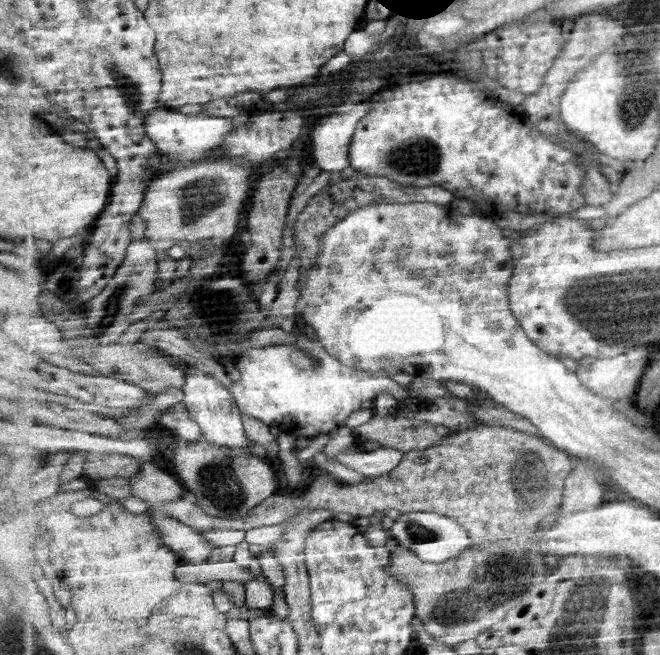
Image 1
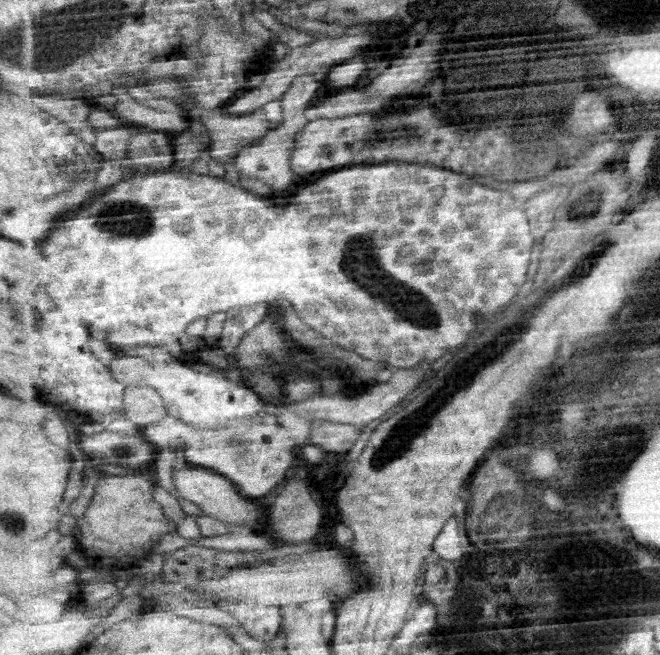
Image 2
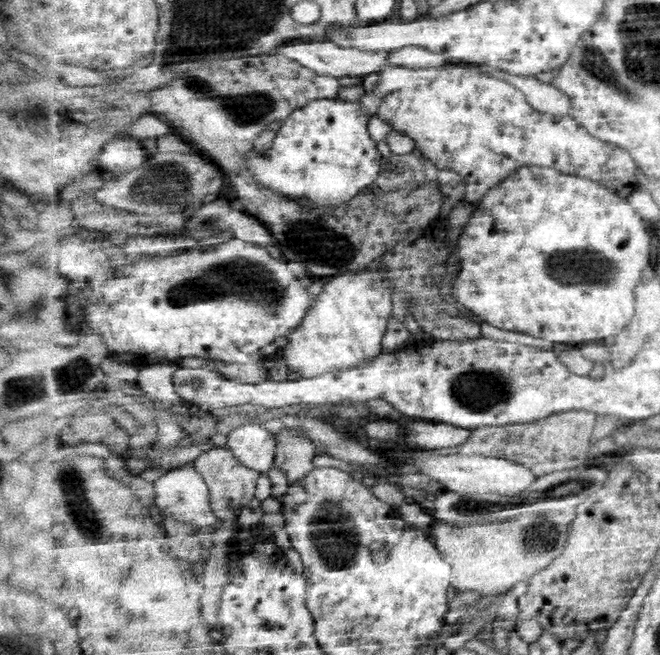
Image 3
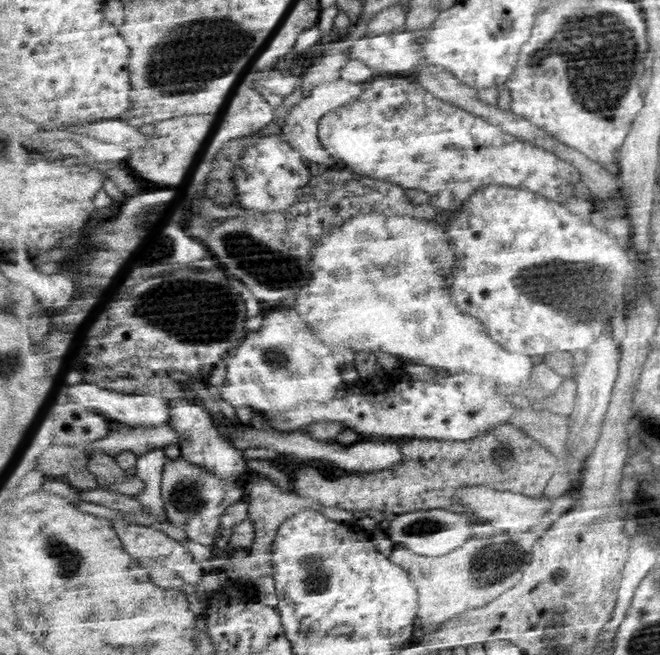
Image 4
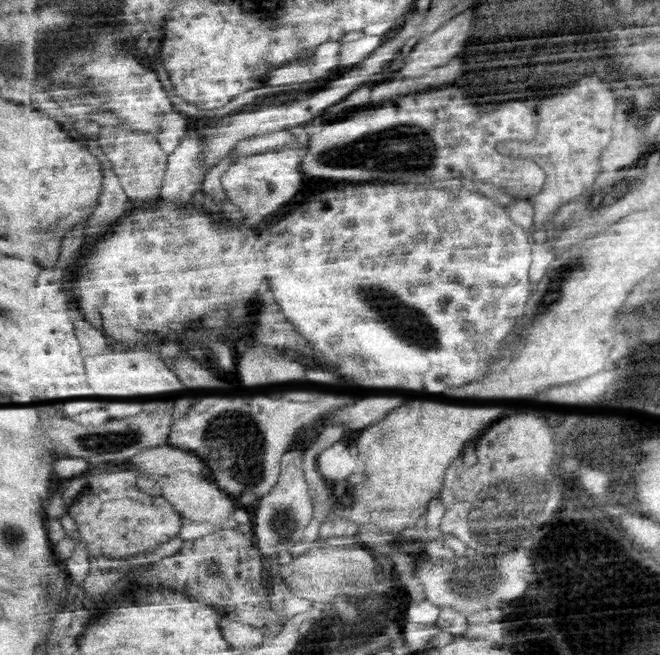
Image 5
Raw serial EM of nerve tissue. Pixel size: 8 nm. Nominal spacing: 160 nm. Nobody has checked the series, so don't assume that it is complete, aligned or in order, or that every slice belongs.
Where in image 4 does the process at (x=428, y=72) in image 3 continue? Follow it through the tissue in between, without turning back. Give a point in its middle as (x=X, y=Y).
(x=302, y=129)

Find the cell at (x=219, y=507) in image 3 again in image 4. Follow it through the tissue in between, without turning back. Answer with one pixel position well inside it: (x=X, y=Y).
(x=195, y=498)

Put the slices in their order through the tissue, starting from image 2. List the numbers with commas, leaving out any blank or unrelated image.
2, 5, 1, 4, 3

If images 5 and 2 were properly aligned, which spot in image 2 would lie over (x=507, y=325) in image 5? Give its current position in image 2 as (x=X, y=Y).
(x=507, y=312)

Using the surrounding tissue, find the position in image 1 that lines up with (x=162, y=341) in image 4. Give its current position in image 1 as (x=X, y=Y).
(x=194, y=346)

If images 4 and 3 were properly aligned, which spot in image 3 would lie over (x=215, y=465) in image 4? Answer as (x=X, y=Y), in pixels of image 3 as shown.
(x=258, y=437)

